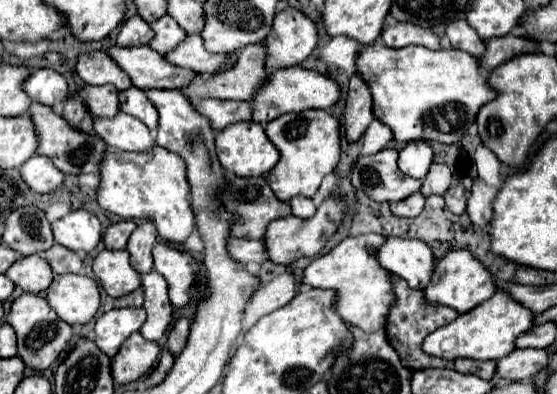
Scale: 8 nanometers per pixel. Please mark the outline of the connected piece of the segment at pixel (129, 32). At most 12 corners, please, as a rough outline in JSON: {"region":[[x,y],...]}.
{"region":[[140,16],[122,24],[118,46],[150,44],[154,38],[150,24]]}

